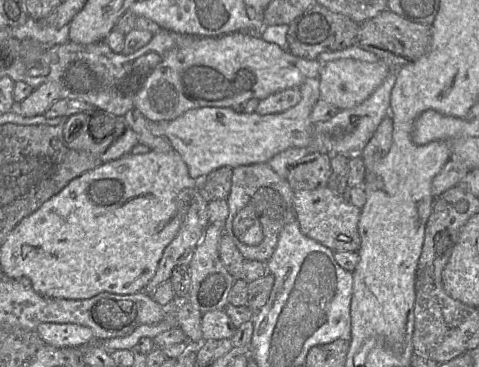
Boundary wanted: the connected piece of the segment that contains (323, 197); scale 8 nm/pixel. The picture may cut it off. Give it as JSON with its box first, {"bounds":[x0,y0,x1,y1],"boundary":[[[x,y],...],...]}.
{"bounds":[294,186,361,252],"boundary":[[[327,186],[315,190],[295,192],[294,208],[303,234],[334,252],[357,252],[361,245],[358,223],[361,209],[336,194]]]}

